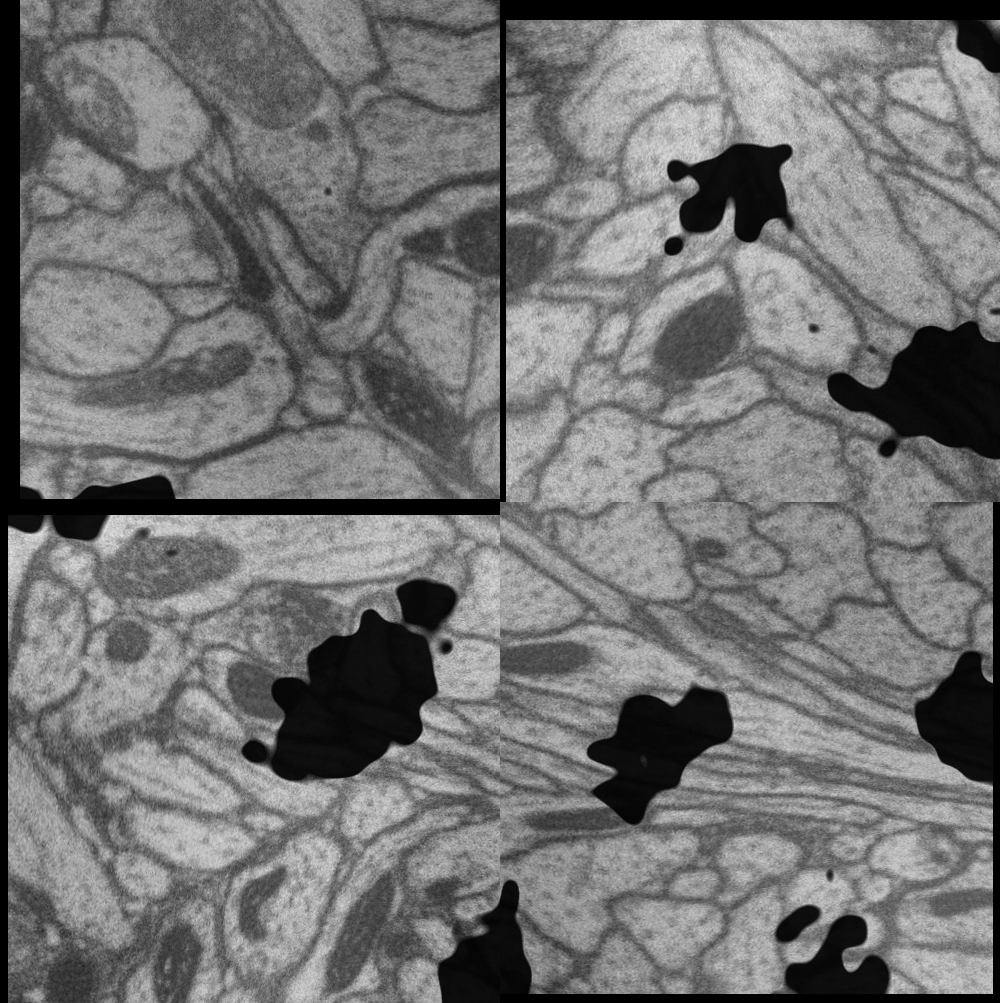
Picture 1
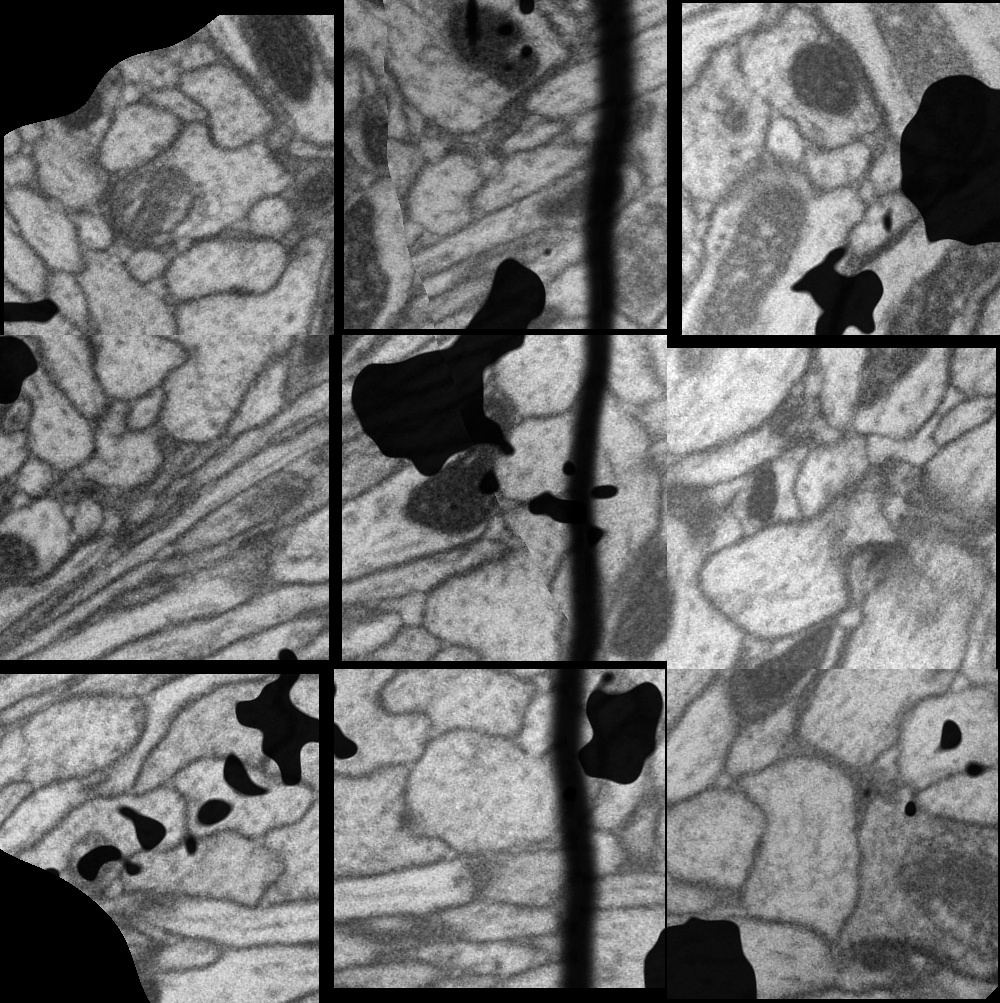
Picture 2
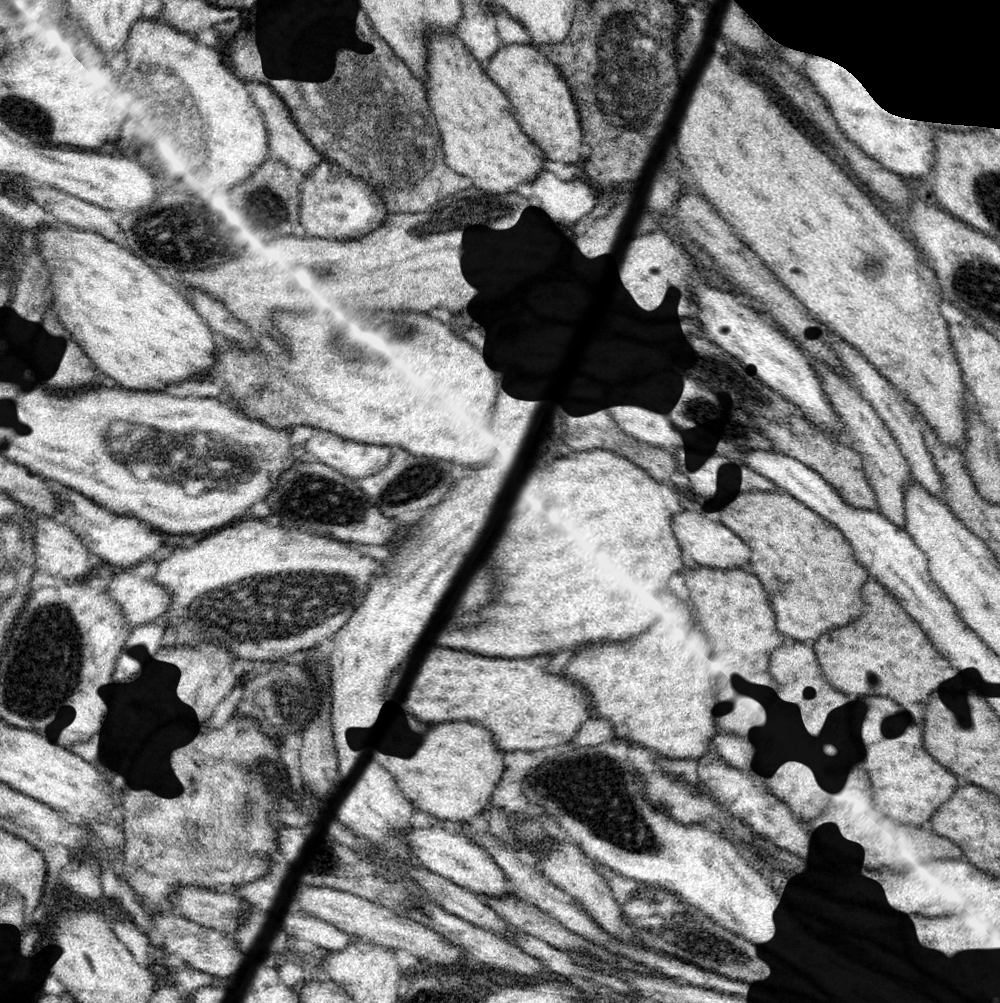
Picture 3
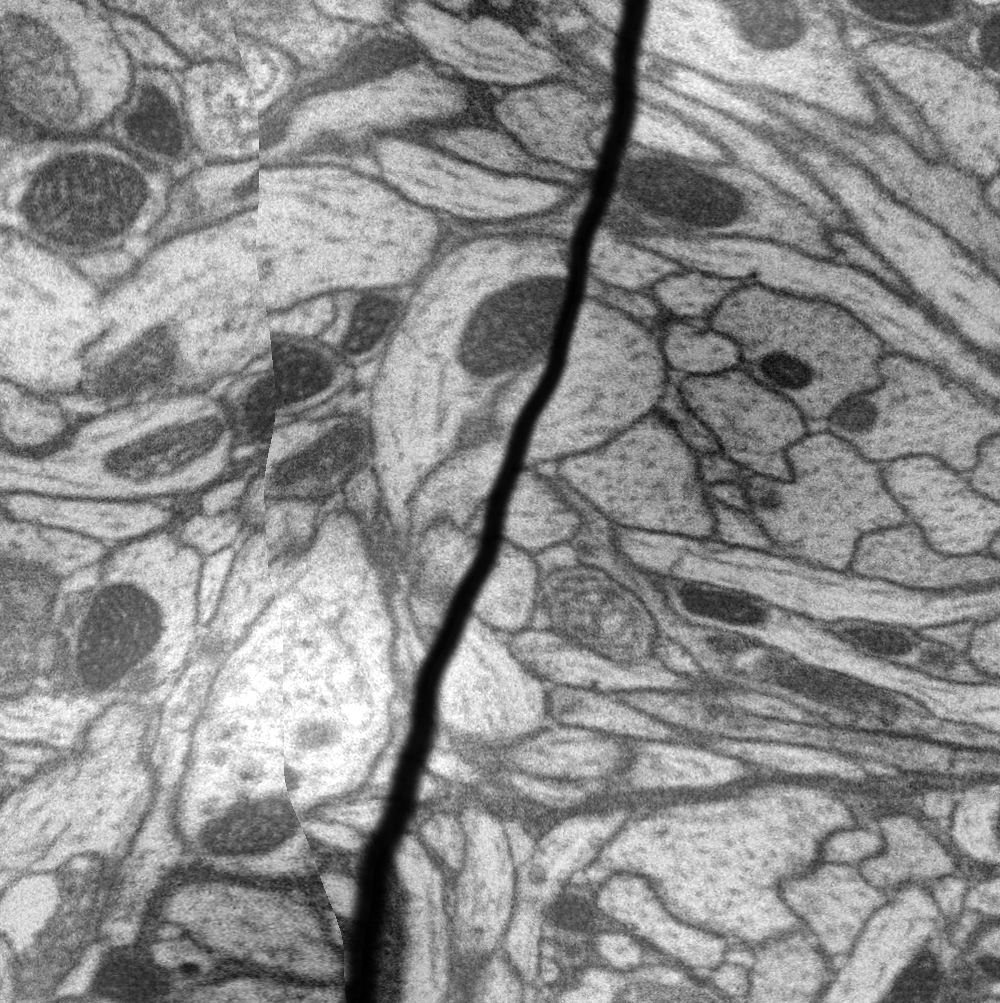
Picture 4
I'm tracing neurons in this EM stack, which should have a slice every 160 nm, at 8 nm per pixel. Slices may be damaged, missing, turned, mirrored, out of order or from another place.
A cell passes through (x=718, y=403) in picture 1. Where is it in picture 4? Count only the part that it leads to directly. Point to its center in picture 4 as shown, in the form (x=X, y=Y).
(x=691, y=296)

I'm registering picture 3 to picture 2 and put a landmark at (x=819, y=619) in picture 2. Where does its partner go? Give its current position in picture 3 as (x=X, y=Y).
(x=467, y=347)

